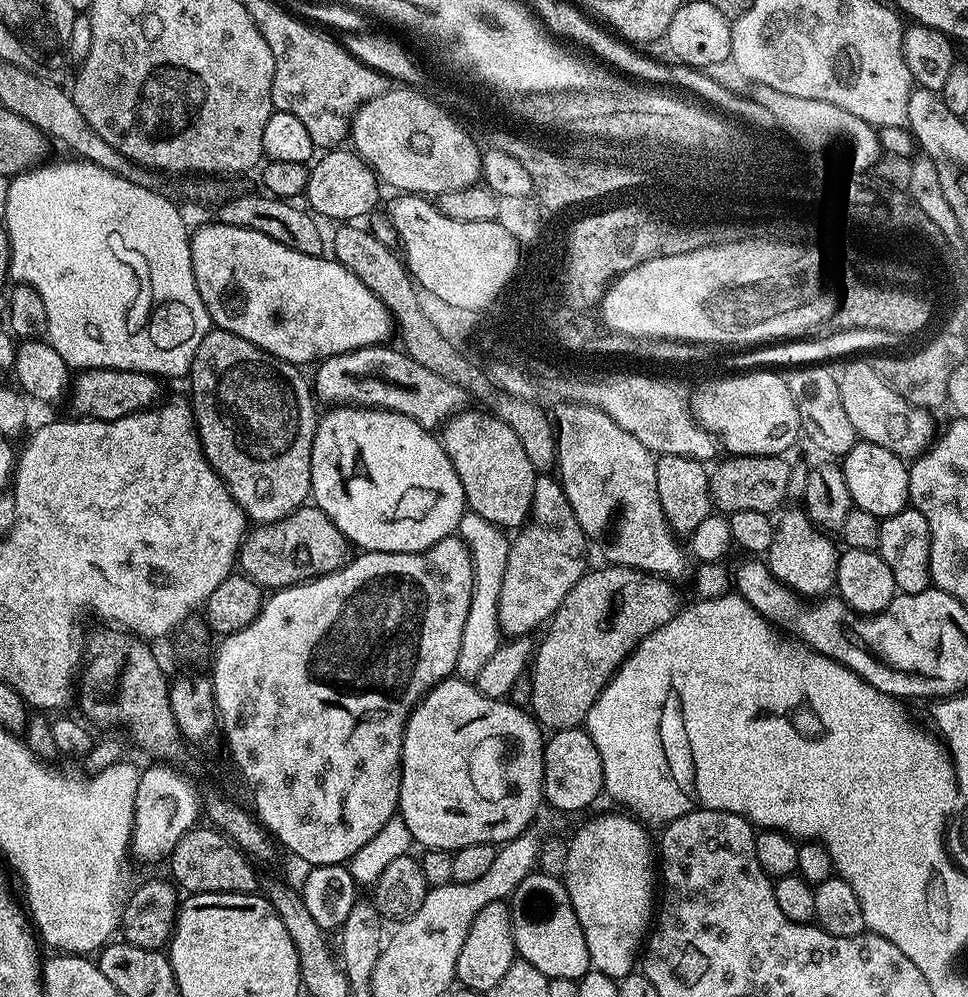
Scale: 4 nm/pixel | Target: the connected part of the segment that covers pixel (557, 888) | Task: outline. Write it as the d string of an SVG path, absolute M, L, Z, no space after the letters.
M534 870L512 893L510 907L516 951L523 960L538 966L538 970L542 970L542 974L549 978L580 981L590 971L592 958L586 946L586 934L578 914L574 914L570 892L564 889L563 879Z

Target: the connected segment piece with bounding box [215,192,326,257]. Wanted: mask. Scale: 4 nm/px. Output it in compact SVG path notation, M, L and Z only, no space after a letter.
M248 192L242 196L232 197L217 210L215 219L226 226L242 226L242 230L258 230L258 234L266 234L266 238L274 238L274 242L282 242L282 246L298 250L298 254L318 257L325 255L326 236L320 233L321 221L311 211L303 207L300 209L299 203L296 202L277 200L275 196L267 194L259 195Z

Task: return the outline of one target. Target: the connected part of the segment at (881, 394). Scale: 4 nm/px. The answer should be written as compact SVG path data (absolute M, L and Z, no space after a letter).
M852 358L844 369L838 372L838 394L842 394L842 406L854 425L860 440L869 440L878 446L886 446L901 458L915 458L931 448L937 435L938 427L932 421L933 413L927 408L912 405L902 394L891 388L876 372L871 363L864 358Z

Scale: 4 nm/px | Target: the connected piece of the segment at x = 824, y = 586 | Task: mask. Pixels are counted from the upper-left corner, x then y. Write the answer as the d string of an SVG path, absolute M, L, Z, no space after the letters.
M791 507L776 524L774 542L766 554L766 563L772 577L782 582L801 598L824 598L835 589L836 567L840 561L838 548L832 545L833 537L820 531L808 513L799 507Z

